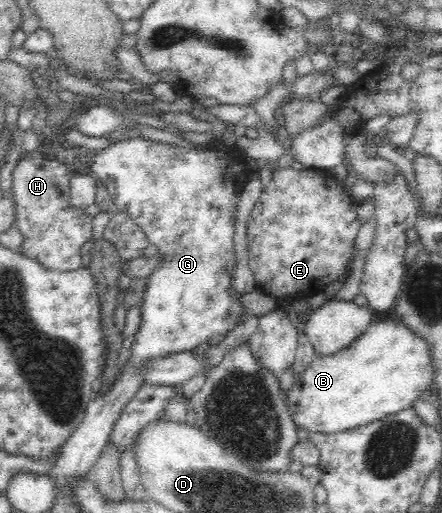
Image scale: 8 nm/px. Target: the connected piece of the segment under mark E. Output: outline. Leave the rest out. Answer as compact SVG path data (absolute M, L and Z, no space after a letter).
M277 168L267 174L263 190L249 214L247 222L248 266L250 266L250 270L252 270L252 274L256 280L256 289L267 295L272 295L276 300L290 297L303 297L306 299L323 292L328 284L338 280L349 271L349 266L352 262L350 259L353 257L354 240L362 223L358 220L359 218L356 213L357 203L354 202L351 195L344 190L340 183L333 173L318 168Z

